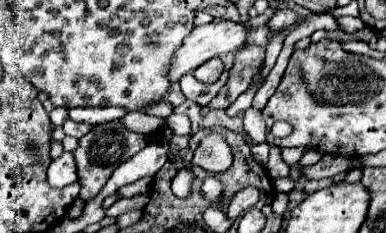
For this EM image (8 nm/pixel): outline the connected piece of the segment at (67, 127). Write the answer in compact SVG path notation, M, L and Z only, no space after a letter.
M67 118L65 124L63 124L63 132L65 132L67 136L73 136L73 138L81 138L81 136L85 136L89 130L91 130L89 124L79 124L79 122L73 122L71 118Z

